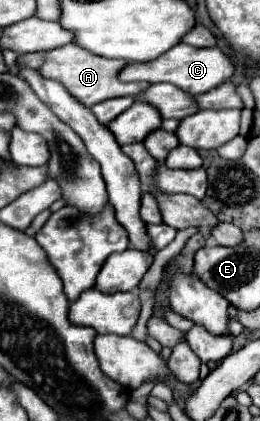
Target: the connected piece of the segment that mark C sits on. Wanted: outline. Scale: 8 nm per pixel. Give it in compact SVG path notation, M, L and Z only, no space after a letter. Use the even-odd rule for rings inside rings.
M178 43L172 49L168 49L166 53L162 53L160 57L156 57L154 61L128 63L118 73L118 79L120 81L146 81L146 83L168 81L168 83L176 85L178 89L182 89L190 95L200 95L200 93L206 93L206 91L218 87L220 83L228 81L232 77L232 73L234 73L232 61L218 47L198 49L198 47L192 47L192 45L186 45L186 43Z

